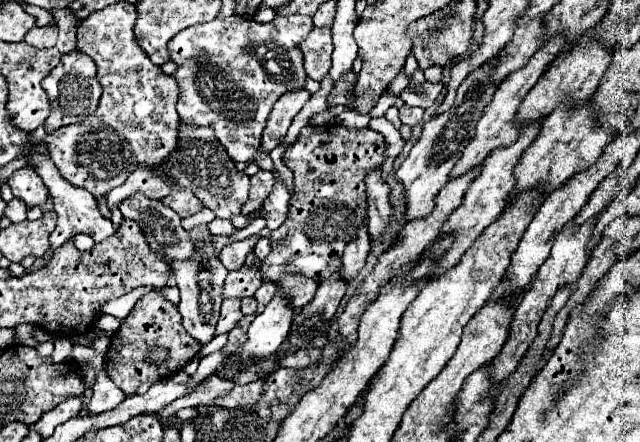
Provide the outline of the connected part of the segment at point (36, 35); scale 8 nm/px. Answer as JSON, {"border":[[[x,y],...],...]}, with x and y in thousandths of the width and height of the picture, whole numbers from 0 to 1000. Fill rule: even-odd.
{"border":[[[53,59],[38,81],[38,95],[53,109],[81,109],[81,104],[88,104],[88,86],[91,86],[88,59],[69,59],[69,63]]]}

